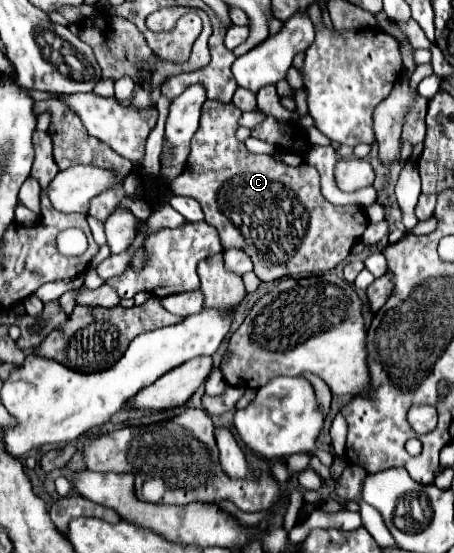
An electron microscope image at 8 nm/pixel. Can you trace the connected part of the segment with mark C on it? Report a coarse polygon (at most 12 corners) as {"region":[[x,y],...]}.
{"region":[[206,100],[182,176],[262,282],[328,272],[368,218],[310,164],[252,154]]}

